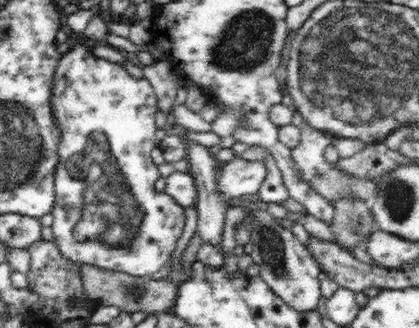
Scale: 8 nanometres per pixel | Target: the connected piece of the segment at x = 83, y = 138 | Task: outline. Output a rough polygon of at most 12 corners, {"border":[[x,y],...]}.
{"border":[[75,45],[56,65],[53,242],[157,273],[159,197],[152,85]]}

